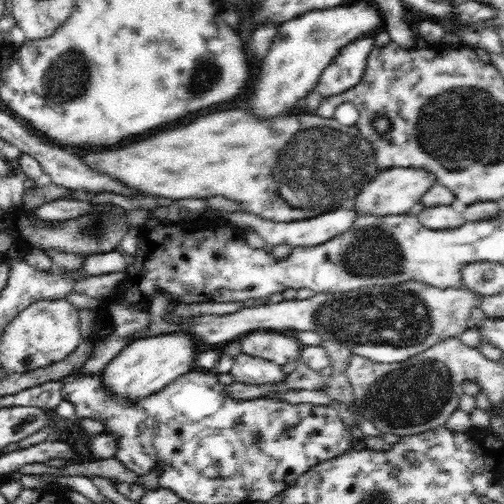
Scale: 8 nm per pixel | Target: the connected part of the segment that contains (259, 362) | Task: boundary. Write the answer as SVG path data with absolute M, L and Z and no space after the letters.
M244 352L235 356L230 374L234 375L237 381L248 384L278 382L286 377L286 374L282 374L280 365L275 362Z

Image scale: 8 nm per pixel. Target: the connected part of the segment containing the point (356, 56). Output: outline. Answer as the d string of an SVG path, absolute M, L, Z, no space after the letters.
M373 37L358 38L343 46L320 73L315 90L322 96L334 96L356 86L367 65L368 53L374 48Z

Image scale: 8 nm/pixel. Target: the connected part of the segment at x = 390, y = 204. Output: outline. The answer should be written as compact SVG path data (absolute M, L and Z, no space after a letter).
M392 167L370 179L355 199L354 209L372 215L400 215L408 213L414 204L437 183L434 172L424 168Z

